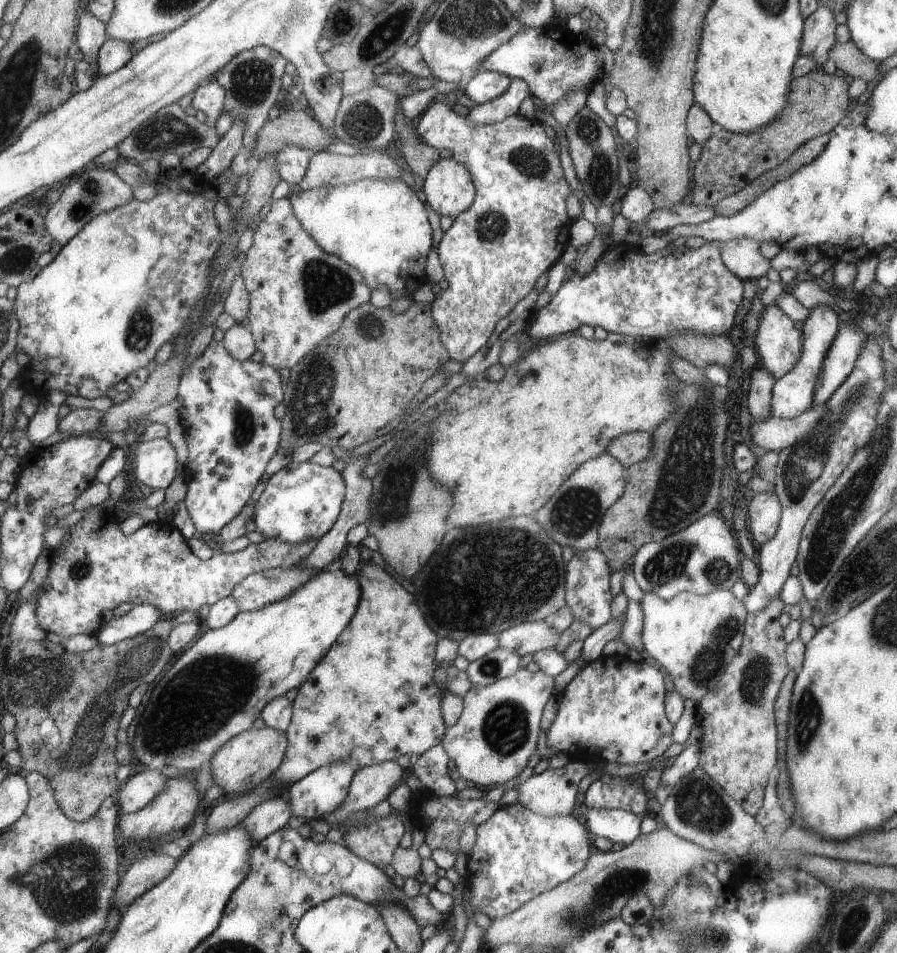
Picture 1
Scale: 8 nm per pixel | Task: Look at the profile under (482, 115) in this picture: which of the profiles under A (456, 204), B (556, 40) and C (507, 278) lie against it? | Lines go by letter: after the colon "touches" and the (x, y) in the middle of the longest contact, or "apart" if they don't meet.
A: apart
B: touches (524, 82)
C: touches (488, 123)

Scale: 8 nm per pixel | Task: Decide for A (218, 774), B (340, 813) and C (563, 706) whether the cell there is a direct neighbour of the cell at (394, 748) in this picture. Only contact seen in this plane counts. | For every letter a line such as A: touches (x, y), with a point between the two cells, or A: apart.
A: touches (283, 753)
B: touches (377, 762)
C: apart

